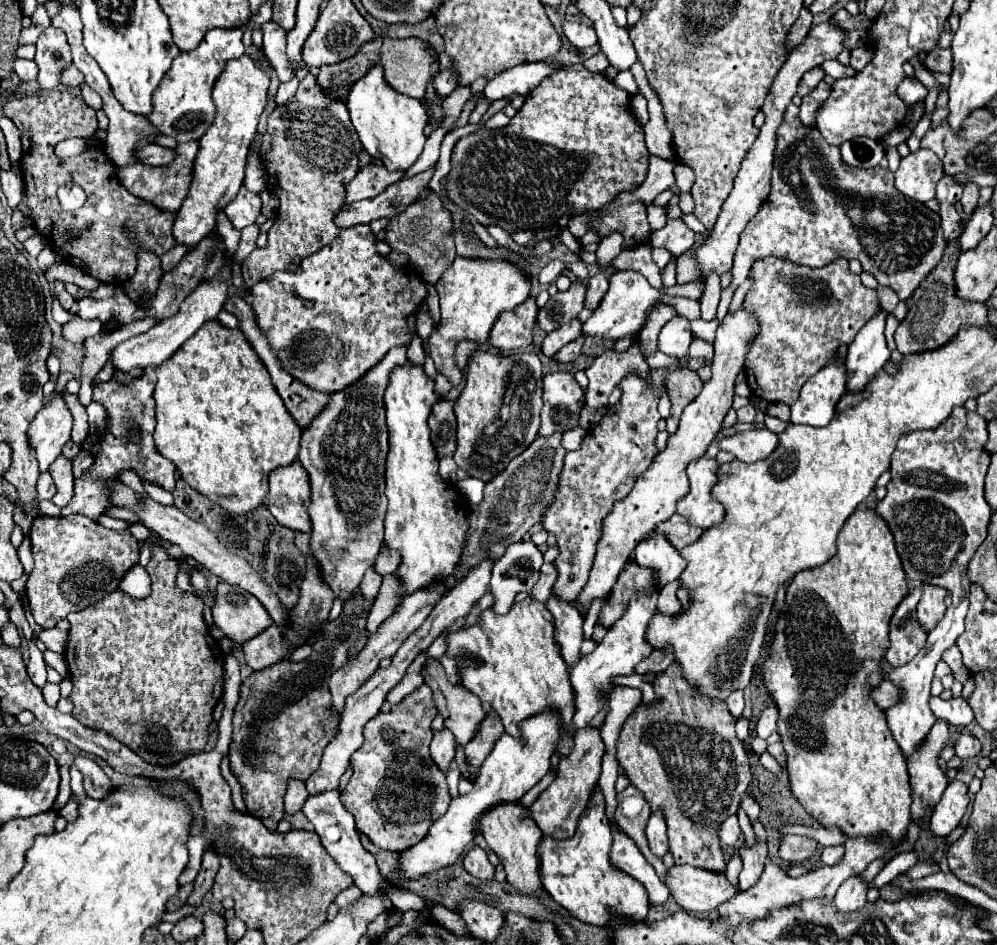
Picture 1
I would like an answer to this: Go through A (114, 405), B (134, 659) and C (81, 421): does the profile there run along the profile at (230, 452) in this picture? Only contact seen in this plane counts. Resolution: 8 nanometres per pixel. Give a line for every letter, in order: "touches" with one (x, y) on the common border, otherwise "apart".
A: touches (153, 437)
B: apart
C: apart

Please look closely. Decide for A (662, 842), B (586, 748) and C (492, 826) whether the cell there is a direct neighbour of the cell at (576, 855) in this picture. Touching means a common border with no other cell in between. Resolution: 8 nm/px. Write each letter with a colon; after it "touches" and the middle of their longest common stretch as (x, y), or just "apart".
A: apart
B: touches (577, 821)
C: touches (539, 863)

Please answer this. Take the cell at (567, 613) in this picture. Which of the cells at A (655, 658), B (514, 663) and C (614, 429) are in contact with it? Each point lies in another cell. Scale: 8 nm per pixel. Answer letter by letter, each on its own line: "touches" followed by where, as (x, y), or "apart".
A: apart
B: touches (555, 635)
C: touches (561, 597)

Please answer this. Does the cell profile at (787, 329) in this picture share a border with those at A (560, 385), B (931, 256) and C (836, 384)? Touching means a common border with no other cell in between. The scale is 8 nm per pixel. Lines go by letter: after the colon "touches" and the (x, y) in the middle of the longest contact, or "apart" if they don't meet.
A: apart
B: touches (794, 262)
C: touches (811, 377)

